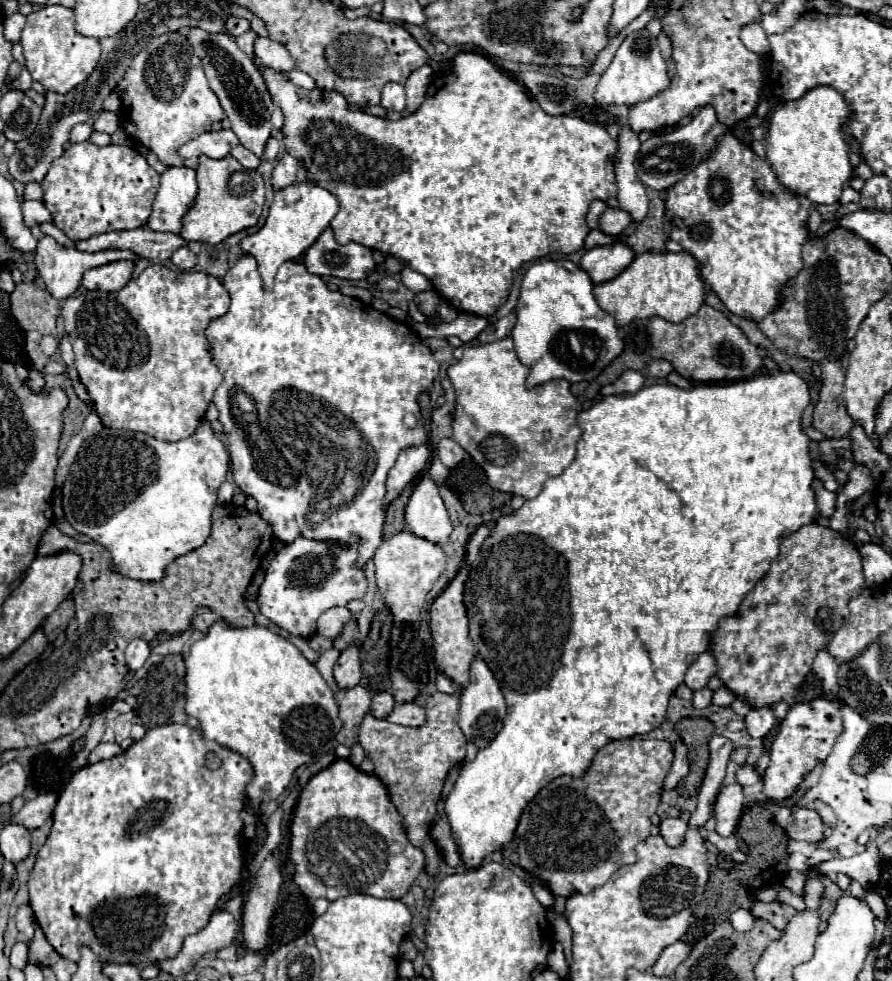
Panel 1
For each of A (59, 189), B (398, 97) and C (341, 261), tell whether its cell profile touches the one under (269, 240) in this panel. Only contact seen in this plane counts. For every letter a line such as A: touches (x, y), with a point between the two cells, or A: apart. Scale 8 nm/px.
A: apart
B: apart
C: touches (313, 241)

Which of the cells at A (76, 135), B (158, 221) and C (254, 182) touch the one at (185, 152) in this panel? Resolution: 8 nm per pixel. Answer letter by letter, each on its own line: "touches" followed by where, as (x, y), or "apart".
A: apart
B: touches (189, 167)
C: touches (210, 157)

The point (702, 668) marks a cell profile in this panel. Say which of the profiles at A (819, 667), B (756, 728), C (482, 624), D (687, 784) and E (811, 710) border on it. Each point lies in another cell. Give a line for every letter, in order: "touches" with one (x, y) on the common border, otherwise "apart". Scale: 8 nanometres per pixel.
A: apart
B: apart
C: touches (691, 664)
D: apart
E: apart

